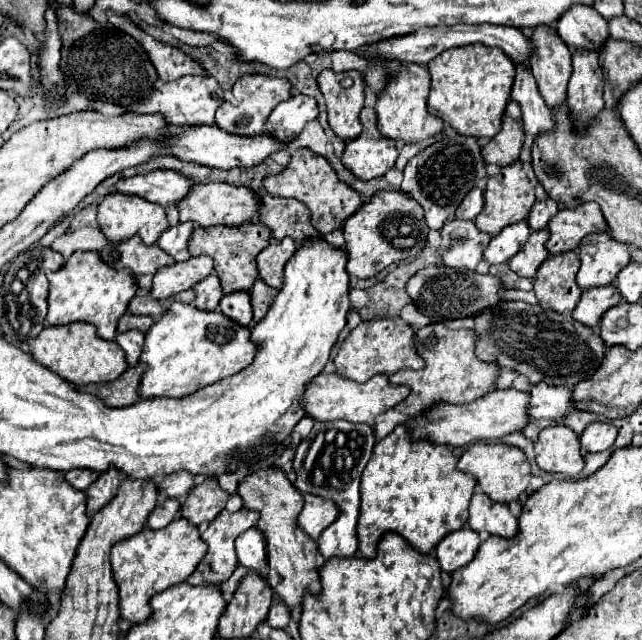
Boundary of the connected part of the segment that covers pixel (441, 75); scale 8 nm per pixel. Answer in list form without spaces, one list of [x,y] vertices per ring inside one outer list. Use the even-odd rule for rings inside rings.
[[[483,44],[459,46],[427,64],[431,74],[429,112],[453,126],[459,134],[473,138],[493,138],[501,130],[501,118],[509,102],[509,92],[515,78],[515,64],[501,48]]]

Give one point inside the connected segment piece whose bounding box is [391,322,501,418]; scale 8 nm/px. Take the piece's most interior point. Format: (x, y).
(453, 373)

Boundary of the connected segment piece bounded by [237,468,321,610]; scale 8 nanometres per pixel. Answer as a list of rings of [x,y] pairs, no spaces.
[[[263,468],[257,470],[237,486],[237,494],[243,498],[243,506],[249,510],[257,510],[261,514],[257,528],[267,538],[267,554],[269,554],[269,586],[281,596],[281,600],[291,608],[301,608],[301,600],[307,592],[319,594],[319,568],[317,568],[317,542],[311,540],[297,524],[297,516],[303,508],[301,492],[287,480],[285,472],[279,468]]]

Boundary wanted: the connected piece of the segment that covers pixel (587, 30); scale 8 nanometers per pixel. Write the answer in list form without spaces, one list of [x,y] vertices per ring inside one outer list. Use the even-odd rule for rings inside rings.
[[[585,4],[571,6],[557,20],[557,34],[569,48],[599,50],[609,38],[607,20],[593,8]]]

